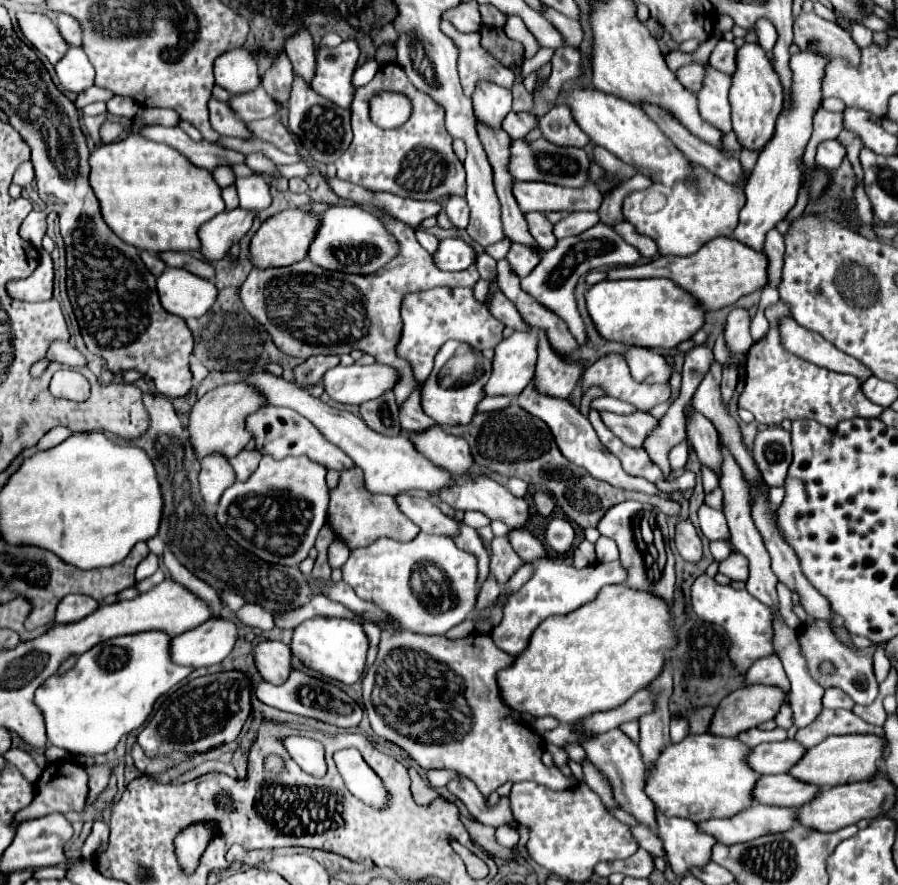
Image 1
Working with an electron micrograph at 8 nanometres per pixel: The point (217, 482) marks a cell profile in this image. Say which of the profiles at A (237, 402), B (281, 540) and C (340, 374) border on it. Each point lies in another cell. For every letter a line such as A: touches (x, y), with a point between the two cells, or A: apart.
A: touches (216, 453)
B: touches (223, 492)
C: apart

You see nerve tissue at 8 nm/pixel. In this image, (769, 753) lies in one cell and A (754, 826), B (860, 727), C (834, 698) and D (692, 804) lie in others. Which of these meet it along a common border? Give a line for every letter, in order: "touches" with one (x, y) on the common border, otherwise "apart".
A: apart
B: touches (799, 744)
C: apart
D: touches (749, 766)

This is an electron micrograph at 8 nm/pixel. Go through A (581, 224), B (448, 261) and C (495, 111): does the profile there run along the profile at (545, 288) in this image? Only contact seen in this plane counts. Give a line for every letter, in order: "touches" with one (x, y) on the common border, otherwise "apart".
A: touches (580, 233)
B: apart
C: apart

